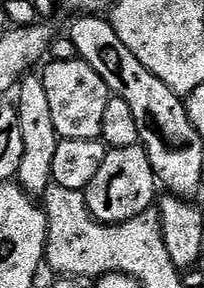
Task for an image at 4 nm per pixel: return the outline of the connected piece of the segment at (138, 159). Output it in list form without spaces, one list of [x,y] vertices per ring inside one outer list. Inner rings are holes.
[[[138,143],[122,149],[109,149],[103,159],[103,167],[99,167],[95,179],[91,179],[83,192],[90,215],[96,221],[114,225],[135,219],[135,215],[154,208],[157,189],[159,182],[153,174],[151,159],[147,159],[147,151]]]

